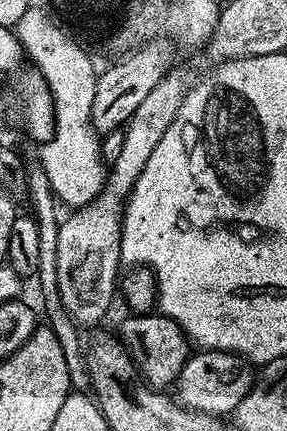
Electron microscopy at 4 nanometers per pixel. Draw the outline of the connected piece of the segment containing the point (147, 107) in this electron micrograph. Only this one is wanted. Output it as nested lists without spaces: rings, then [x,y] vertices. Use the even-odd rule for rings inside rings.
[[[177,69],[171,70],[152,87],[140,107],[132,111],[129,121],[124,126],[124,147],[120,155],[109,166],[105,186],[95,201],[77,208],[71,217],[63,216],[59,224],[56,244],[56,270],[59,279],[59,295],[63,301],[64,311],[79,327],[94,325],[106,317],[106,312],[114,305],[115,295],[120,289],[120,273],[123,268],[122,252],[122,215],[124,206],[140,179],[152,151],[156,151],[164,131],[172,127],[172,119],[182,106],[182,100],[190,94],[196,77],[182,74]]]

